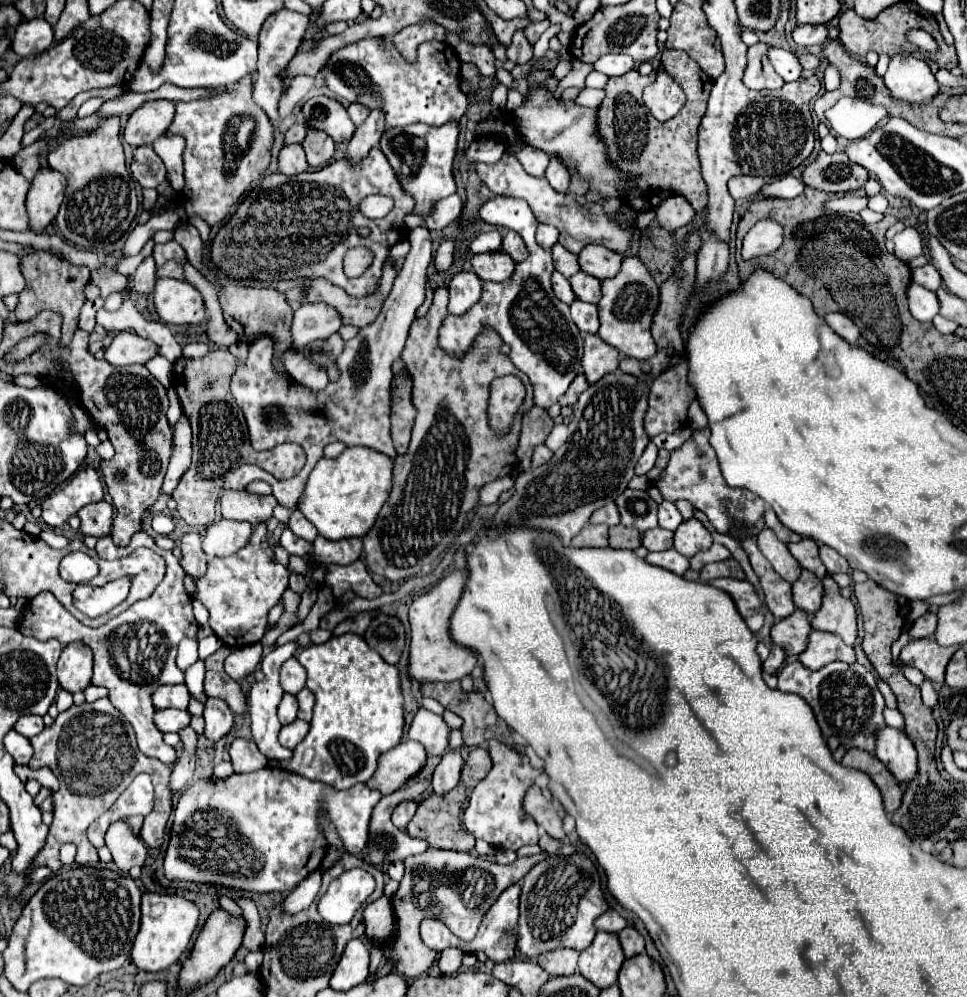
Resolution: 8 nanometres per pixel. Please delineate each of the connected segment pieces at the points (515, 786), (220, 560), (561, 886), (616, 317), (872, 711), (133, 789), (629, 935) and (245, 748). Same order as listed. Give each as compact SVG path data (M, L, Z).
M497 739L489 741L489 755L493 759L493 767L471 793L469 807L465 809L463 817L465 827L471 829L477 839L491 843L495 849L517 851L523 845L535 845L539 841L539 829L533 817L523 811L521 803L525 791L533 785L539 771L529 765L529 759L525 755L513 751Z
M257 525L253 531L251 541L239 549L237 553L229 555L229 557L215 557L209 561L207 565L207 573L203 577L195 577L195 593L193 599L201 601L211 619L209 625L215 631L215 635L227 645L227 647L243 647L243 645L253 645L257 641L261 641L261 637L265 635L265 627L267 627L267 613L279 603L283 591L289 587L289 573L287 567L283 567L281 563L273 561L273 549L267 541L267 529L265 525Z
M577 853L569 857L545 857L521 881L517 949L527 957L557 947L583 951L591 945L597 933L593 921L607 909L607 901L601 893L599 871L589 857Z
M625 257L621 271L611 279L601 281L601 289L603 297L597 305L601 319L599 337L627 357L635 359L651 357L655 353L655 341L651 337L649 327L659 305L659 287L655 285L647 267L641 263L639 257Z
M793 661L781 667L779 689L787 693L797 693L809 703L825 737L835 735L849 749L859 747L873 753L875 733L885 725L883 721L885 701L875 685L875 675L867 671L863 665L835 661L821 667L819 671L811 671L803 667L799 661Z
M141 773L115 801L115 805L89 827L89 839L95 847L105 845L107 828L123 815L147 815L153 809L153 785L149 775Z
M625 927L617 935L619 935L619 941L621 941L625 957L633 957L633 955L645 951L645 941L643 941L643 937L633 927Z
M237 737L229 747L229 755L235 773L253 773L267 765L267 757L263 757L251 739Z

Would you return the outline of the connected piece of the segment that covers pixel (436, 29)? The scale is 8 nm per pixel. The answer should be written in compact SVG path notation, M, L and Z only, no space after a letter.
M425 21L425 23L415 23L415 25L409 25L397 33L391 35L391 41L395 45L395 49L409 61L409 63L415 63L417 59L417 47L425 41L443 41L443 33L445 29L441 25L433 25L431 21Z

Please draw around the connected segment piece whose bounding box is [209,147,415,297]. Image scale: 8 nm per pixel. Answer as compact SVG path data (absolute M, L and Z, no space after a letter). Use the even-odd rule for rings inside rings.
M373 147L371 153L365 159L361 159L359 163L351 163L347 157L343 157L343 159L331 161L323 169L305 171L305 173L299 173L293 177L287 177L283 173L265 175L263 181L239 203L239 207L231 215L231 219L225 225L221 225L221 229L217 231L217 235L211 243L209 259L215 269L223 271L227 277L237 279L237 281L259 281L265 285L273 285L279 281L323 277L335 285L343 287L349 295L363 297L371 289L375 289L383 263L389 255L389 247L393 247L395 243L403 241L409 235L409 229L405 227L403 219L405 219L405 215L409 215L413 211L415 211L415 199L407 195L403 185L399 185L399 177L395 175L387 157L383 157L383 151L379 147ZM369 195L393 197L395 199L393 211L385 219L367 219L359 211L359 201L363 201ZM359 227L369 227L369 235L361 237L357 233ZM351 247L367 247L373 253L373 261L371 261L369 269L359 279L349 279L343 273L343 257Z

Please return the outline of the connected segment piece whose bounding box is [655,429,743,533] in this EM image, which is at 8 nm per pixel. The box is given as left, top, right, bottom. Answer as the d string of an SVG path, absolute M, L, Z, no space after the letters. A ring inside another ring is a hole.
M709 429L693 431L691 439L683 447L679 447L671 453L669 465L665 467L661 477L655 481L655 485L667 501L687 499L693 507L697 507L699 511L703 511L709 517L709 521L715 529L719 529L725 521L725 529L721 533L727 533L727 529L733 527L731 511L741 507L741 497L743 497L743 489L731 489L723 481L715 451L709 445Z

